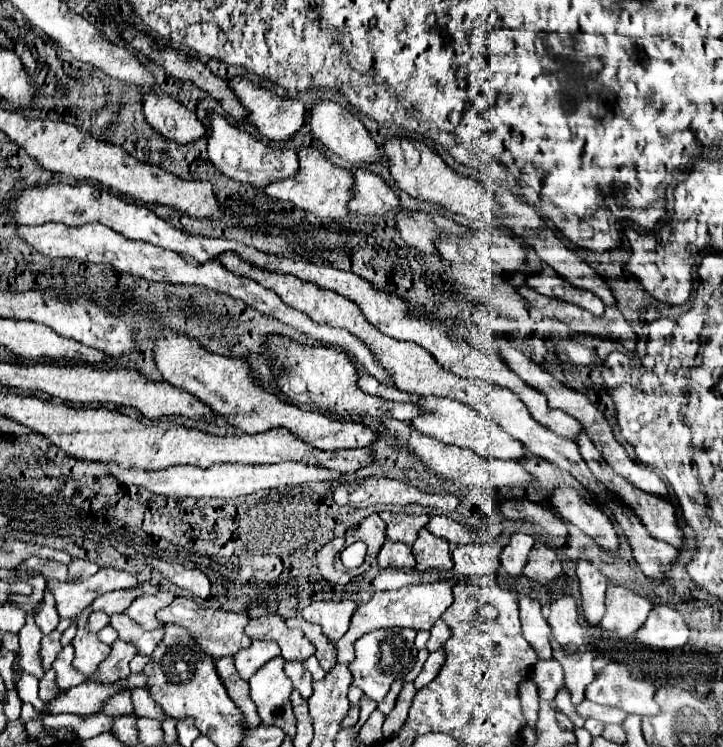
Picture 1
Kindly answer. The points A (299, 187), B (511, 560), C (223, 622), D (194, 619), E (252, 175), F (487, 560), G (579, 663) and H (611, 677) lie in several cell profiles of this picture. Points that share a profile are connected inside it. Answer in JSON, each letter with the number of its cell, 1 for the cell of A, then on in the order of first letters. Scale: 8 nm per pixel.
{"A":1,"B":2,"C":3,"D":3,"E":4,"F":5,"G":6,"H":7}

